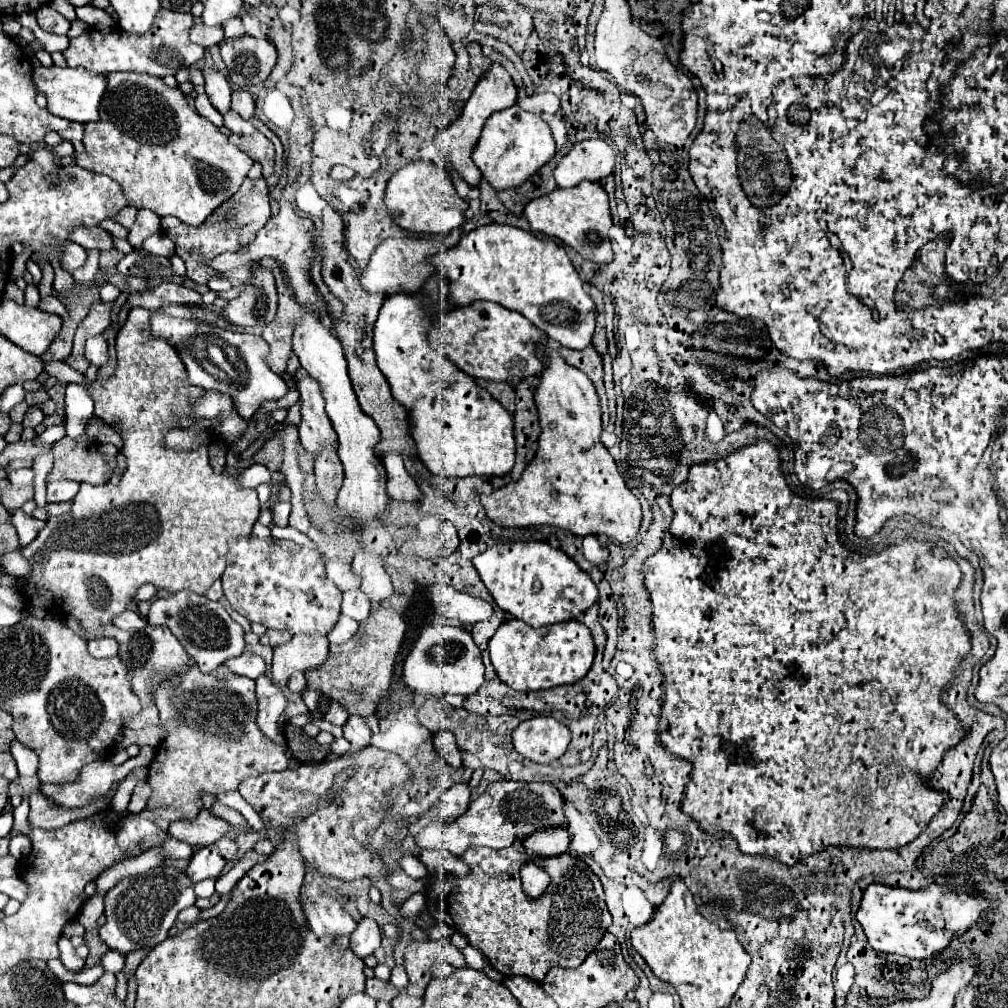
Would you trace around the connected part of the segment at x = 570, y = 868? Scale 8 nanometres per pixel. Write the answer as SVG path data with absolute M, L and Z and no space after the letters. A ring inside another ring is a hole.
M514 841L510 849L474 847L468 849L460 859L468 865L468 873L466 875L446 873L436 877L426 889L426 909L436 921L448 925L456 933L462 933L468 939L468 943L480 949L486 955L488 963L504 977L522 975L542 983L550 967L570 967L570 969L578 967L590 955L590 951L600 943L606 929L612 925L612 915L606 907L600 879L582 859L570 853L564 853L560 857L534 859L534 863L542 865L542 869L546 869L546 873L550 875L550 885L536 899L530 899L524 893L520 881L520 869L524 861L530 861L530 857L526 855L524 841Z

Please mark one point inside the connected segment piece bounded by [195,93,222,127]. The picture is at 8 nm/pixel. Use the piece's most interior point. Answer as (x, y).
(203, 106)

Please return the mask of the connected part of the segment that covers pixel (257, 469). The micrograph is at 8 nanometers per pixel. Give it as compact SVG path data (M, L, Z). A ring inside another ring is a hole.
M252 465L240 475L242 487L250 487L250 489L258 487L260 483L268 483L268 481L270 481L270 471L264 465Z

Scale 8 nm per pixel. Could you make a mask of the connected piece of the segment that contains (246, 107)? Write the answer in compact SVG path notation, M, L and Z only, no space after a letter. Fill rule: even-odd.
M238 89L232 91L232 109L242 117L242 119L250 119L254 115L254 99L248 91Z

